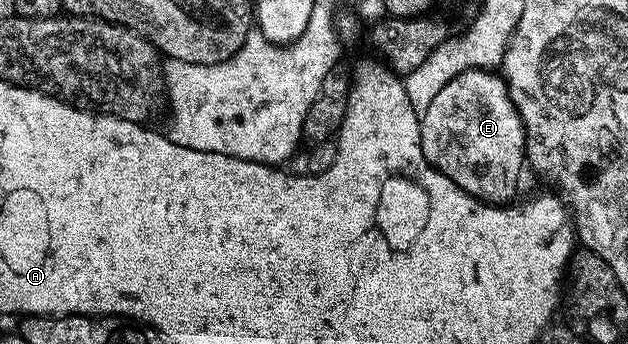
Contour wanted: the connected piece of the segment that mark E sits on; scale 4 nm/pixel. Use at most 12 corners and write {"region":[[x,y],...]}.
{"region":[[457,74],[420,111],[423,156],[509,200],[525,125],[504,77]]}

